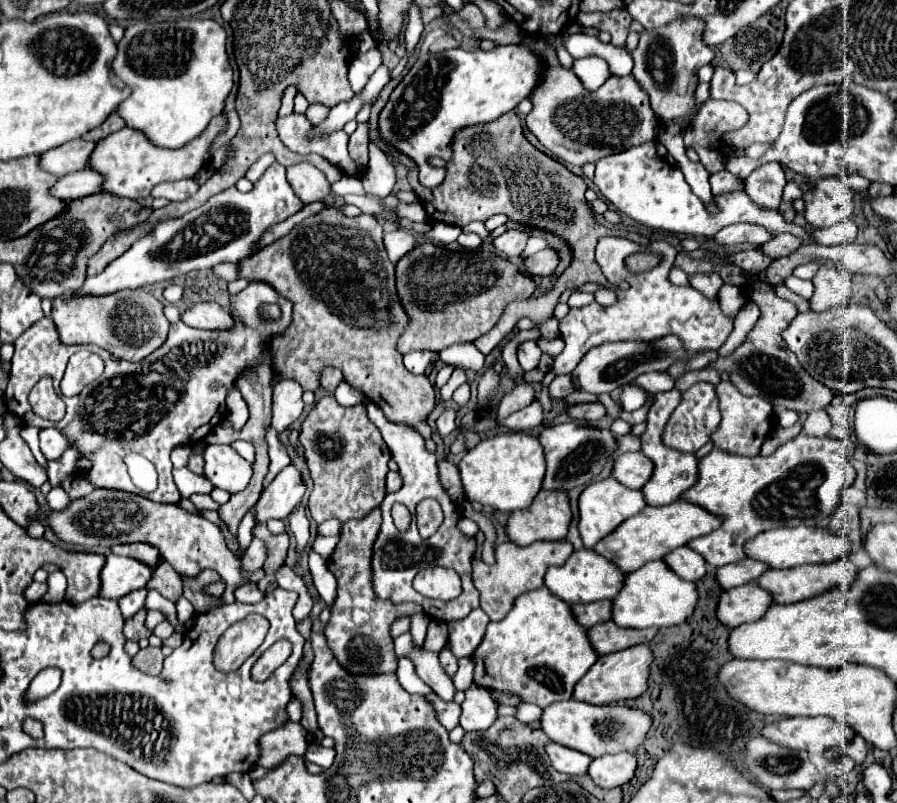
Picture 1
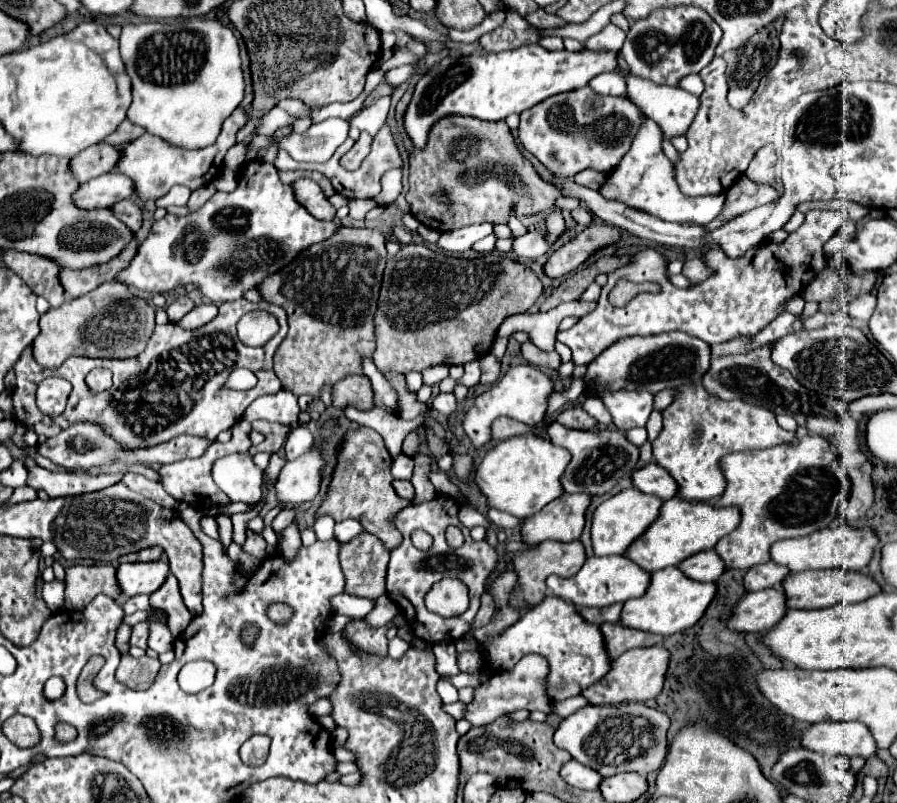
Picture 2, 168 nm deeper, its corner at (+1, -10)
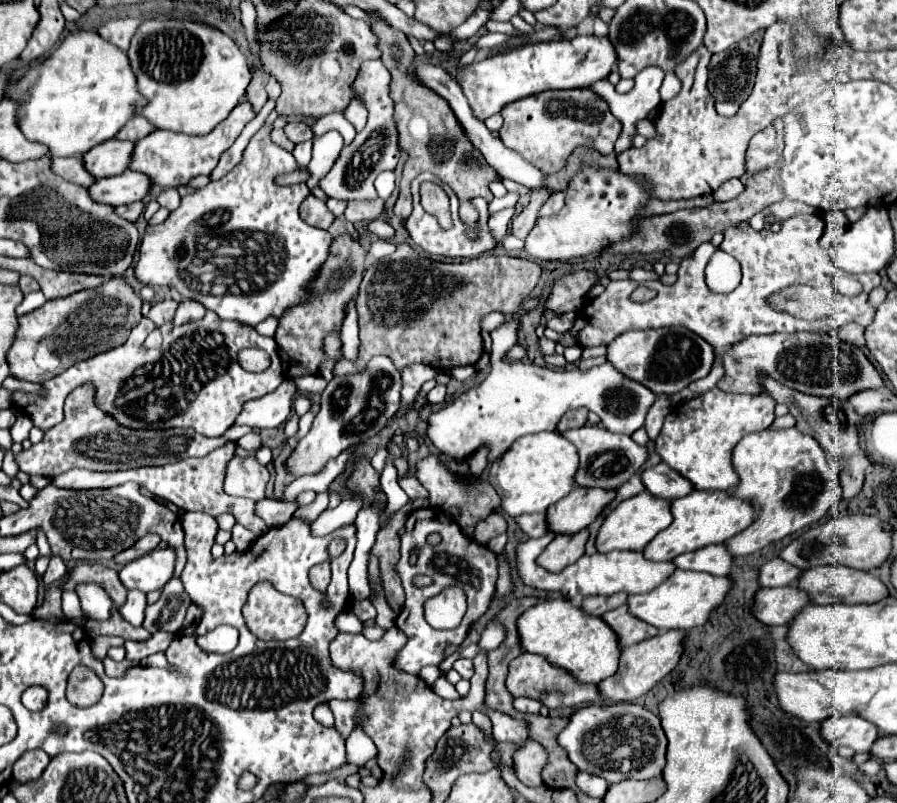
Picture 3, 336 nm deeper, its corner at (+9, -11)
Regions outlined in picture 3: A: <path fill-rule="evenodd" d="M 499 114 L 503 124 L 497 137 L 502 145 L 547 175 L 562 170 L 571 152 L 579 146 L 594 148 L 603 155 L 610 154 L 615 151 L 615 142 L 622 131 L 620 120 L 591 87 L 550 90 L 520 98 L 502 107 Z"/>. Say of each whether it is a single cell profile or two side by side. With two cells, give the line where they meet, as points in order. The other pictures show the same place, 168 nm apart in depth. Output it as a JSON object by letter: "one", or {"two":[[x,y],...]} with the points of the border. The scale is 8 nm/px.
{"A":"one"}

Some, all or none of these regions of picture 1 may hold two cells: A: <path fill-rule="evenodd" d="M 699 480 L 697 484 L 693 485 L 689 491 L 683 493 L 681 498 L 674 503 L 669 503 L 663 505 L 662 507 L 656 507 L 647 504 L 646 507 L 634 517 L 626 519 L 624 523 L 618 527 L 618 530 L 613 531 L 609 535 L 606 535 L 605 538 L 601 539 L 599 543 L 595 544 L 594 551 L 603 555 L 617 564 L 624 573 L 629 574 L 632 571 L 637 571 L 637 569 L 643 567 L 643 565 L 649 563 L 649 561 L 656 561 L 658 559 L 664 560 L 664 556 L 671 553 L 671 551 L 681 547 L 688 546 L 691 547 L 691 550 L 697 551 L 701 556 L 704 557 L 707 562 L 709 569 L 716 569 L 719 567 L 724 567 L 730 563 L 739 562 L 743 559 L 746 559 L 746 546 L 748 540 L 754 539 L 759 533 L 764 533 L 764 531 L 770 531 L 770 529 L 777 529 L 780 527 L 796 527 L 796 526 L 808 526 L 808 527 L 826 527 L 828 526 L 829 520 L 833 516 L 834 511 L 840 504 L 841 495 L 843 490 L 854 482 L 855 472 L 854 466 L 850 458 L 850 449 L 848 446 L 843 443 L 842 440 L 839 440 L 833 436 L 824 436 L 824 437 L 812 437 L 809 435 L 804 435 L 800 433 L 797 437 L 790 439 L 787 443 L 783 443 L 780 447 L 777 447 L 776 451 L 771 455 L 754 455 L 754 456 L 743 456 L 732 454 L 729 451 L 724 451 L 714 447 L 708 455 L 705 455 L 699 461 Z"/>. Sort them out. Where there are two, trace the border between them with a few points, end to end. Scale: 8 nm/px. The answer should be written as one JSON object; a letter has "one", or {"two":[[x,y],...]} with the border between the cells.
{"A":{"two":[[681,499],[697,503],[723,518],[717,528],[707,534],[695,537],[688,545]]}}

